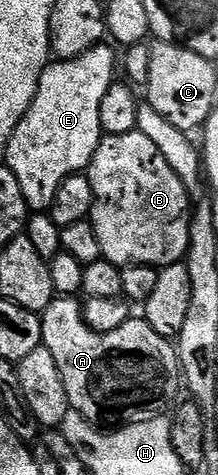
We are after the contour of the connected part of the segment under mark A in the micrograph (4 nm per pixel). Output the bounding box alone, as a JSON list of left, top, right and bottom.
[40,296,183,431]

